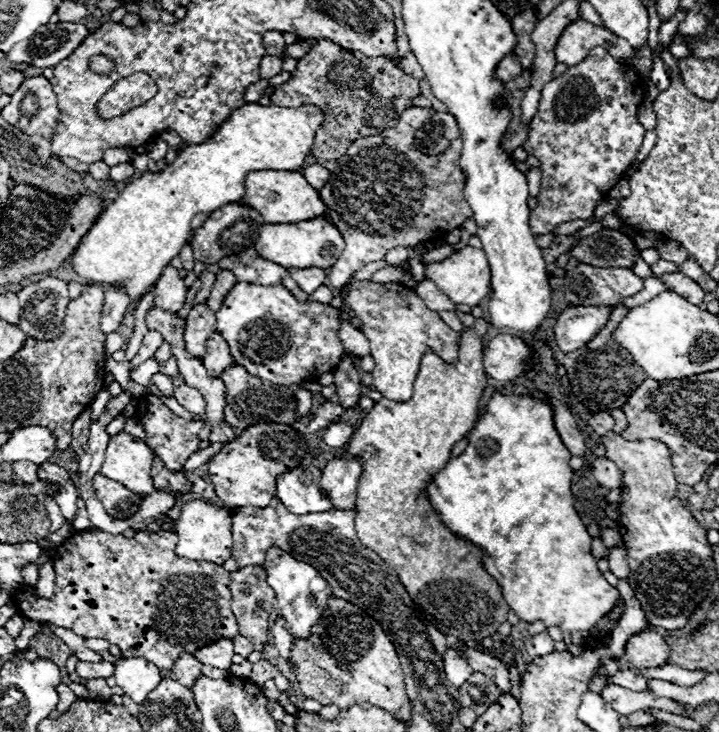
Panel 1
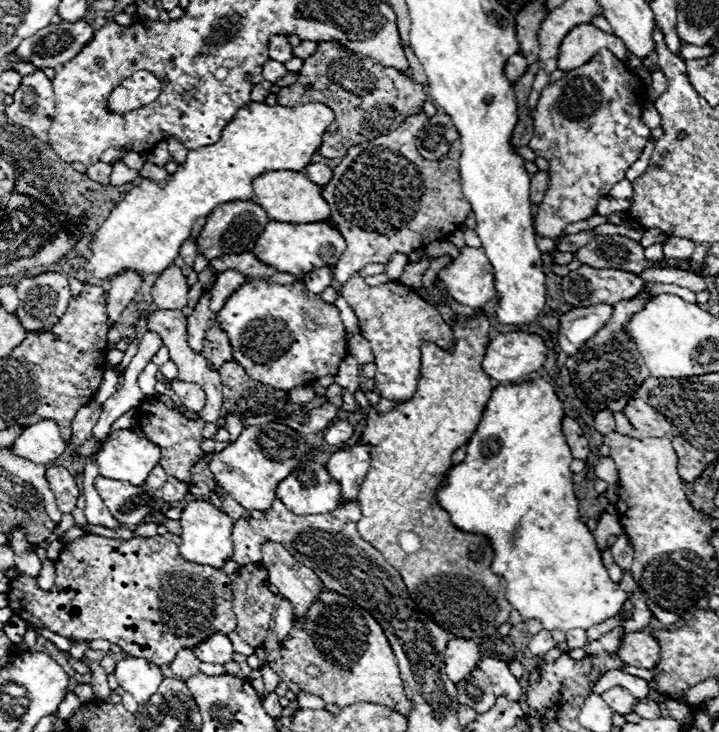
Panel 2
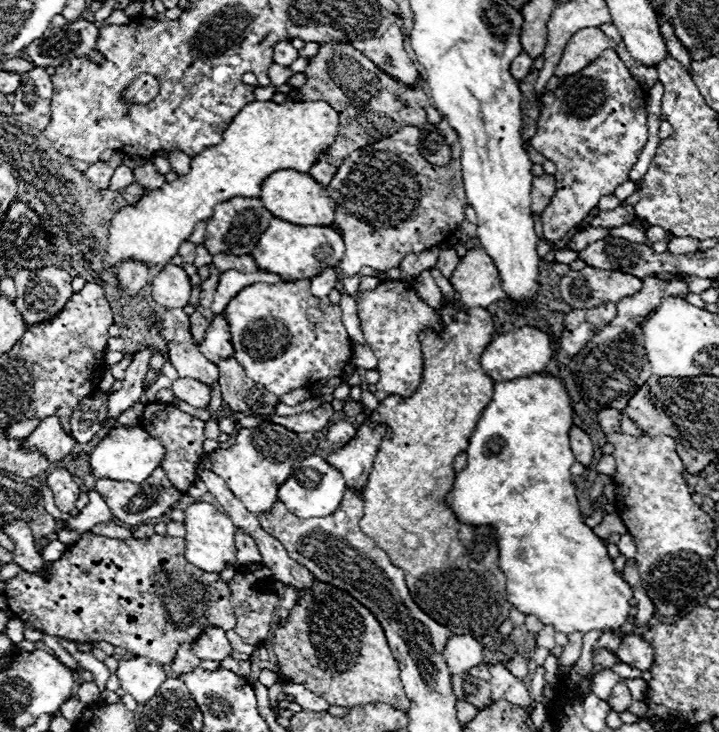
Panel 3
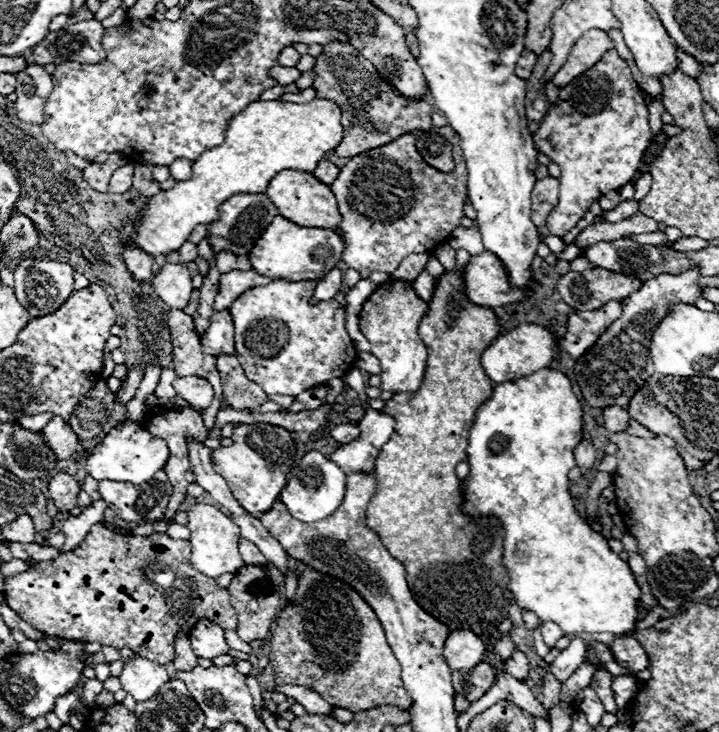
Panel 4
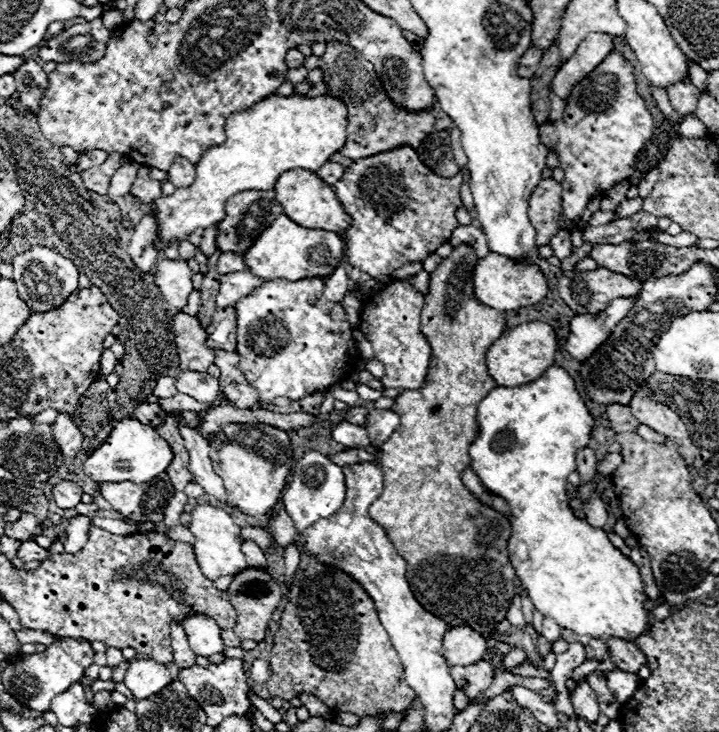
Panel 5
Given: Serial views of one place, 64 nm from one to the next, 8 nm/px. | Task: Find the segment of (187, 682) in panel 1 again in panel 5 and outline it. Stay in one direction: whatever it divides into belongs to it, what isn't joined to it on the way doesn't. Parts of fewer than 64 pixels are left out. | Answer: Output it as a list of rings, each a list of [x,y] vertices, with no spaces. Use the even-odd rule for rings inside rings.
[[[170,622],[170,642],[172,642],[174,664],[178,668],[188,668],[188,666],[196,664],[196,654],[188,646],[188,638],[178,622]]]

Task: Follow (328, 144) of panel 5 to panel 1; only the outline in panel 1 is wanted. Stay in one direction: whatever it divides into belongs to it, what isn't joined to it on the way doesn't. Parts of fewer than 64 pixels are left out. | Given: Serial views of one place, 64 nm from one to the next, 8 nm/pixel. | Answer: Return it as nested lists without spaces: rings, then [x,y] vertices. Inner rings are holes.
[[[244,104],[234,110],[230,118],[216,130],[216,134],[198,146],[186,146],[174,164],[166,166],[162,174],[144,172],[140,178],[130,182],[122,194],[114,200],[112,206],[96,220],[92,230],[82,238],[80,246],[74,252],[74,272],[90,278],[94,284],[114,286],[126,282],[130,298],[138,298],[148,286],[154,286],[164,266],[170,264],[174,256],[192,236],[190,220],[200,212],[214,212],[224,204],[240,202],[246,194],[246,176],[256,170],[300,170],[304,158],[314,146],[314,136],[324,122],[324,112],[318,106],[300,106],[300,108],[280,108],[280,106],[262,106],[262,104]]]

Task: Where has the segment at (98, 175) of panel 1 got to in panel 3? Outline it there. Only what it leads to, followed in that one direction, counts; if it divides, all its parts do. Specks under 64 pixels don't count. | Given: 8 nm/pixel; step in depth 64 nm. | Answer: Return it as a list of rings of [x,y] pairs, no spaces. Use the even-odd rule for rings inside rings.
[[[114,152],[108,162],[96,162],[96,164],[92,164],[92,166],[88,166],[88,170],[84,170],[84,176],[86,176],[90,182],[94,182],[98,188],[106,190],[110,178],[112,178],[112,174],[114,174],[114,170],[122,164],[122,158],[124,158],[122,152]]]

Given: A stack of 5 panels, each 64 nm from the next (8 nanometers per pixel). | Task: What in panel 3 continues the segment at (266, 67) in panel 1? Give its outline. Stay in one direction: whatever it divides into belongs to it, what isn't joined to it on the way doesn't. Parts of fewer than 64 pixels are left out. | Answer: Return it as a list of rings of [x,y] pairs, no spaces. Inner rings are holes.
[[[274,64],[274,66],[270,66],[268,76],[270,76],[270,80],[272,80],[272,86],[282,86],[282,84],[286,84],[286,82],[294,76],[294,70]]]

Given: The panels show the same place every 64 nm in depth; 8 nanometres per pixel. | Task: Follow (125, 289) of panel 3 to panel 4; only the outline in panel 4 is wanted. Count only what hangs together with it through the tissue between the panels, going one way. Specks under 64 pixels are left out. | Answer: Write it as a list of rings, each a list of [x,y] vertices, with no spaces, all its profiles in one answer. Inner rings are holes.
[[[130,246],[126,252],[124,252],[124,260],[126,260],[126,266],[128,270],[132,272],[134,278],[138,280],[148,280],[152,276],[152,264],[154,264],[154,258],[150,254],[146,254],[144,250],[136,248],[136,246]]]

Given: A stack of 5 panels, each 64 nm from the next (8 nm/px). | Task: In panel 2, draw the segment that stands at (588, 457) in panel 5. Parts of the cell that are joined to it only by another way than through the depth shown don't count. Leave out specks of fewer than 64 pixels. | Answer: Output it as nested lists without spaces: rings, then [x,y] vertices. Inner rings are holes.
[[[566,416],[564,422],[562,422],[562,432],[564,432],[566,440],[568,440],[568,446],[570,446],[570,450],[572,450],[572,456],[574,456],[576,460],[586,462],[588,456],[590,456],[590,444],[588,444],[582,428],[578,426],[578,422]]]

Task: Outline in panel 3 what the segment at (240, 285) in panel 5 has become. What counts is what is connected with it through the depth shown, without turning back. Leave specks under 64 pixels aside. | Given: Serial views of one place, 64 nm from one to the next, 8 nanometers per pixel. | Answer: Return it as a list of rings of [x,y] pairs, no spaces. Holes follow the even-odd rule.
[[[228,270],[226,274],[220,274],[218,280],[218,290],[214,294],[214,302],[212,302],[212,312],[220,314],[228,302],[246,286],[252,286],[256,282],[266,282],[266,284],[276,284],[278,276],[276,274],[266,274],[266,272],[254,272],[254,274],[238,274],[238,270]]]

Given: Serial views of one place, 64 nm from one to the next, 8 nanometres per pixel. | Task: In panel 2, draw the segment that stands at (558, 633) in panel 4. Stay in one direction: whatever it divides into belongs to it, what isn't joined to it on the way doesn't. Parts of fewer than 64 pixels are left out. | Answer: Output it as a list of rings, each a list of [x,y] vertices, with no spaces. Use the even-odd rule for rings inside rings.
[[[540,630],[536,636],[532,636],[532,640],[530,640],[530,644],[528,644],[528,648],[530,648],[530,652],[532,652],[534,656],[536,656],[536,654],[544,654],[544,652],[552,650],[554,646],[556,646],[556,642],[554,642],[550,630]]]

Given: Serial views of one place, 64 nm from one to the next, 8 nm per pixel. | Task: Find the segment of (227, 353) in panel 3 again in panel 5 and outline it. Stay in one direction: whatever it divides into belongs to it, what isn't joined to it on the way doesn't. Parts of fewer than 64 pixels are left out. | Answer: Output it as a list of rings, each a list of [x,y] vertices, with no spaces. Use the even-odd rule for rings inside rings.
[[[234,306],[218,308],[206,332],[208,332],[208,346],[212,350],[218,350],[218,348],[236,350],[236,310]]]

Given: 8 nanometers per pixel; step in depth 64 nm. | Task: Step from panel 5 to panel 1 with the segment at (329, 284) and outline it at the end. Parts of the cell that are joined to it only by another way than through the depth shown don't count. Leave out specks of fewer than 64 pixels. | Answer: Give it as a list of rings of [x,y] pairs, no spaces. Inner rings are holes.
[[[290,270],[290,276],[304,292],[314,292],[326,282],[326,270]]]

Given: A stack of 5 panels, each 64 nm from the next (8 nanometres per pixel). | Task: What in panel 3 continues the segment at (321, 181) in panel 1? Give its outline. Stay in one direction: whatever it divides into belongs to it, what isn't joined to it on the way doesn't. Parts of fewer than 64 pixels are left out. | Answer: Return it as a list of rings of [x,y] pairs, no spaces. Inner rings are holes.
[[[316,162],[314,170],[310,170],[310,176],[316,182],[320,182],[322,186],[328,186],[330,180],[334,178],[334,174],[336,174],[336,168],[332,164],[328,164],[328,162]]]

